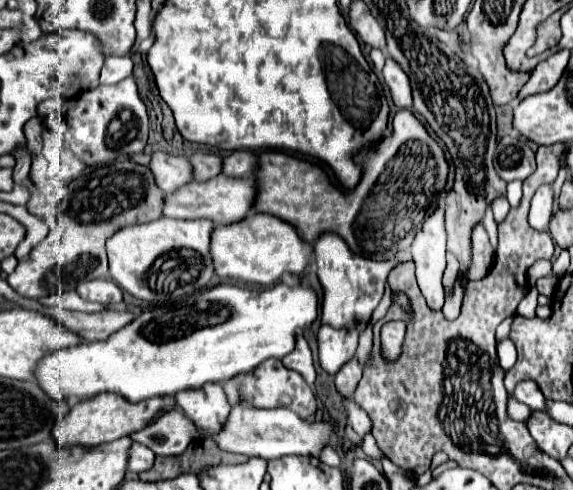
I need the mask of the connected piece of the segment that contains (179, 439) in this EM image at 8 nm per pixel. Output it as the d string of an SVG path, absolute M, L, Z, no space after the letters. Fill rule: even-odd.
M171 409L129 437L147 445L155 455L179 455L195 437L199 437L199 431L183 411Z

